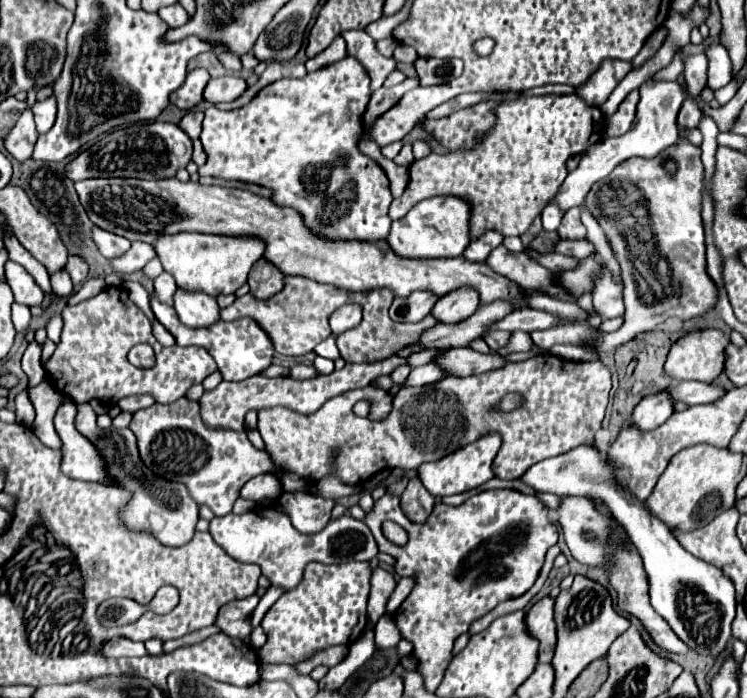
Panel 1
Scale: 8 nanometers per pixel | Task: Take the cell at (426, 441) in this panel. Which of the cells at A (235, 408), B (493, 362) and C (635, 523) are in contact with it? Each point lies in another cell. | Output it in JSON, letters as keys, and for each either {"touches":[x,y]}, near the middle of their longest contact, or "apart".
{"A":{"touches":[311,412]},"B":{"touches":[481,374]},"C":{"touches":[556,455]}}

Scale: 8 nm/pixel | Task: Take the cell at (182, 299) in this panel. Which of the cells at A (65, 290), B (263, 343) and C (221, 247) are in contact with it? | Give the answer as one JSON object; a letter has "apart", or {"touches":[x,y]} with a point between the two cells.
{"A":"apart","B":{"touches":[187,324]},"C":{"touches":[197,289]}}

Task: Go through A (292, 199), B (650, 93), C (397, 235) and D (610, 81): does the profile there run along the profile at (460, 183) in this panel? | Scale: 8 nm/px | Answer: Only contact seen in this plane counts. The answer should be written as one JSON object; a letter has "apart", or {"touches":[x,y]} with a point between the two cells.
{"A":{"touches":[388,210]},"B":{"touches":[560,187]},"C":{"touches":[442,195]},"D":{"touches":[584,100]}}

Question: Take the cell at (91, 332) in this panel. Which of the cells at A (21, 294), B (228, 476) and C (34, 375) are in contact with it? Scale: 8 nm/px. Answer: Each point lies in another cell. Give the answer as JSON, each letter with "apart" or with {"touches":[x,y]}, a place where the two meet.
{"A":"apart","B":{"touches":[170,402]},"C":{"touches":[45,372]}}

